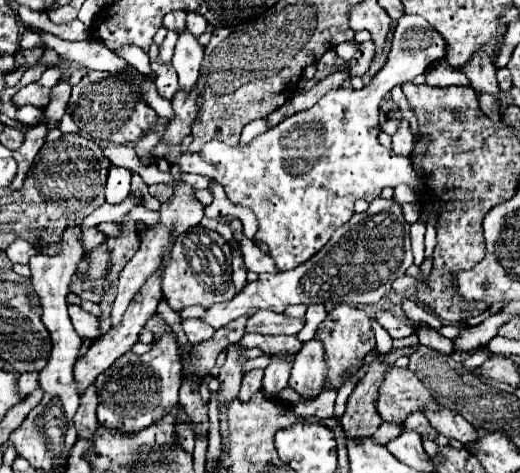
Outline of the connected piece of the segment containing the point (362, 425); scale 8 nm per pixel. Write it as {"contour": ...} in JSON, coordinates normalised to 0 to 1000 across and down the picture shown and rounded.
{"contour":[[[719,761],[708,791],[673,833],[665,850],[665,871],[658,879],[658,905],[662,913],[673,913],[673,922],[688,922],[688,913],[712,913],[715,922],[735,896],[735,884],[719,863],[719,837],[727,833],[727,812],[735,808],[735,786],[742,786],[742,778],[746,770]]]}

